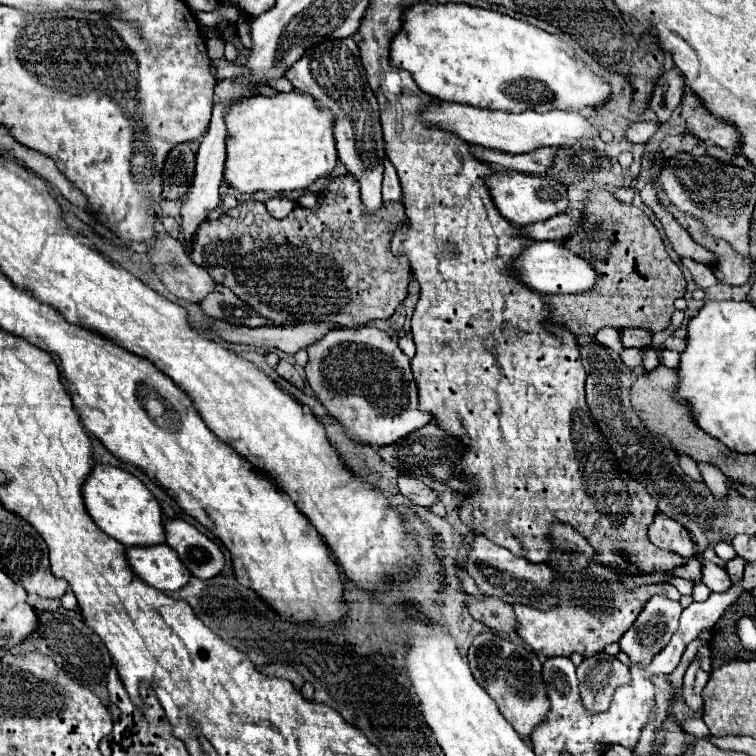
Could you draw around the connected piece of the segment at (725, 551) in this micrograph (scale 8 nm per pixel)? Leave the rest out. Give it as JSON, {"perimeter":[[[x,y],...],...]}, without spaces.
{"perimeter":[[[716,543],[714,545],[714,551],[716,551],[716,555],[720,557],[720,559],[724,559],[724,561],[730,561],[730,559],[734,559],[736,557],[736,551],[734,551],[734,547],[730,545],[730,543]]]}

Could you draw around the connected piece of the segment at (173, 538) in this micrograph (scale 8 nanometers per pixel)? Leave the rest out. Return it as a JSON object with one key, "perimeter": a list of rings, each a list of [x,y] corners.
{"perimeter":[[[184,519],[164,521],[166,543],[172,547],[188,571],[198,579],[210,579],[224,567],[224,555],[220,547],[202,535],[194,525]]]}

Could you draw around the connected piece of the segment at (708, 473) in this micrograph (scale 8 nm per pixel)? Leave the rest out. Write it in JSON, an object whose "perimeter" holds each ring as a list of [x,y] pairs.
{"perimeter":[[[698,465],[698,469],[700,469],[702,477],[704,477],[704,483],[708,483],[710,491],[714,493],[714,497],[724,503],[726,501],[726,493],[728,493],[728,481],[726,481],[724,473],[716,471],[710,465]]]}

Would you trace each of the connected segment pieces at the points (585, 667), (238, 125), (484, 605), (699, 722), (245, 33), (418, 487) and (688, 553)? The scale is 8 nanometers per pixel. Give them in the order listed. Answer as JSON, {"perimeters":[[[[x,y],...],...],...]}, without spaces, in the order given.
{"perimeters":[[[[598,653],[586,657],[578,669],[580,697],[590,713],[604,713],[610,707],[612,695],[620,685],[630,683],[630,669],[622,665],[616,657]]],[[[300,91],[278,93],[274,97],[244,97],[226,111],[224,123],[228,131],[224,181],[240,193],[306,189],[336,167],[332,113],[320,111],[314,99],[300,95]]],[[[468,597],[468,611],[470,615],[484,623],[486,627],[498,631],[498,633],[516,633],[516,617],[514,617],[514,609],[512,605],[496,599],[496,597],[486,597],[484,601],[482,599],[476,599],[476,597]]],[[[688,719],[682,726],[683,730],[696,738],[708,737],[710,731],[702,719]]],[[[241,13],[238,21],[236,22],[238,37],[246,49],[252,49],[252,41],[250,37],[250,23],[252,21],[253,18],[250,17],[250,15],[244,15],[244,13]]],[[[400,477],[400,479],[398,479],[398,487],[400,487],[400,491],[402,491],[408,499],[412,499],[416,505],[432,507],[434,503],[438,503],[436,493],[434,493],[430,487],[426,487],[422,481],[418,481],[418,479]]],[[[664,513],[656,515],[654,523],[648,529],[648,537],[656,547],[660,547],[664,551],[678,553],[680,557],[686,557],[686,559],[694,557],[694,541],[692,541],[690,533],[684,531],[684,527],[680,523],[666,517]]]]}

